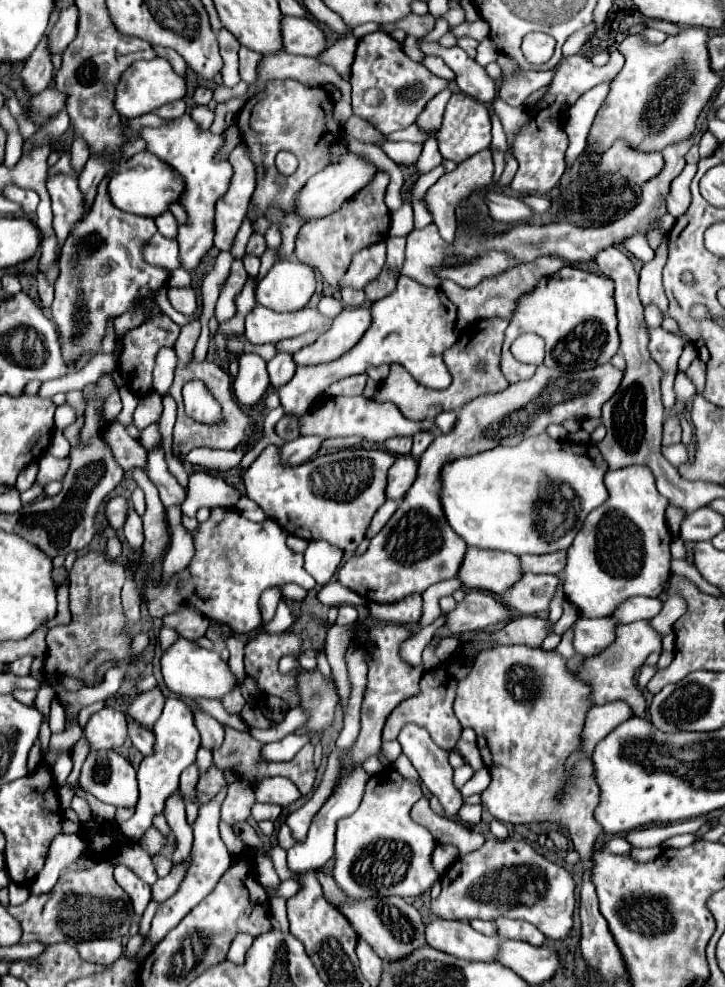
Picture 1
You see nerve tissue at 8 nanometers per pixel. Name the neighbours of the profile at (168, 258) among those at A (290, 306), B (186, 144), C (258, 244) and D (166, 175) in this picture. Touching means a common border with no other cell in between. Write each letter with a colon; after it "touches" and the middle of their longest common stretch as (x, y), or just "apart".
A: apart
B: touches (179, 251)
C: apart
D: apart

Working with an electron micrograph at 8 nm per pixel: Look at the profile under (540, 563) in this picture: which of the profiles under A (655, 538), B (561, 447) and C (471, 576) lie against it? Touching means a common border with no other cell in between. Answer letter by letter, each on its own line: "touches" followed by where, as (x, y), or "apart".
A: touches (565, 562)
B: touches (542, 553)
C: touches (519, 565)

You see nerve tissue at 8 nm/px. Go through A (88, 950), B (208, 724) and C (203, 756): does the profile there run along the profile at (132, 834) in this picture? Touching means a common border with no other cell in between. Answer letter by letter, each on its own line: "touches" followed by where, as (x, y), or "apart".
A: apart
B: touches (196, 728)
C: touches (196, 753)

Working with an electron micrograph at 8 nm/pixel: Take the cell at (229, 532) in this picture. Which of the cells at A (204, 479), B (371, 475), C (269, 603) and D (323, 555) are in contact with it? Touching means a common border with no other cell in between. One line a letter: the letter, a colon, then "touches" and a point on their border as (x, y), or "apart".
A: touches (222, 506)
B: touches (278, 524)
C: touches (260, 599)
D: touches (307, 570)

